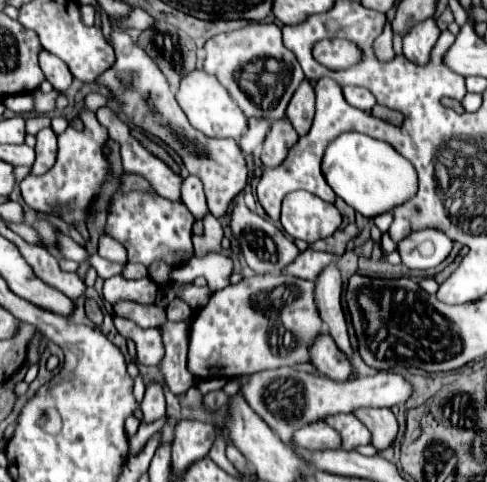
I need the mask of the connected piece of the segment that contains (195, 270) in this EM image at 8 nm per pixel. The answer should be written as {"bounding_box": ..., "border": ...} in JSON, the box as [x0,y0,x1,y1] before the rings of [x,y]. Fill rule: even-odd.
{"bounding_box":[171,253,233,291],"border":[[[209,253],[201,259],[193,257],[187,265],[175,269],[171,273],[171,281],[179,281],[179,283],[191,283],[195,277],[205,277],[209,283],[211,291],[223,289],[229,285],[229,275],[233,269],[233,261],[225,255],[217,255],[217,253]]]}

